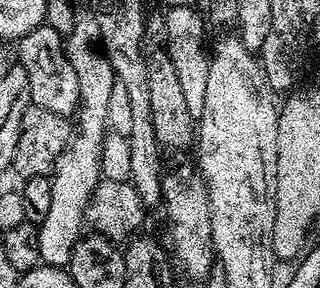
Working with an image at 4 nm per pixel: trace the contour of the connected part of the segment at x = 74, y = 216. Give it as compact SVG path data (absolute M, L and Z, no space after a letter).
M78 21L75 29L64 40L65 52L75 69L79 80L79 105L75 112L75 130L71 142L61 155L61 160L53 169L51 176L51 210L39 224L39 253L41 263L46 267L68 268L71 249L76 245L86 226L85 210L93 197L93 190L103 178L101 172L101 150L105 147L107 136L107 104L115 76L107 57L98 42L97 27L93 21Z

